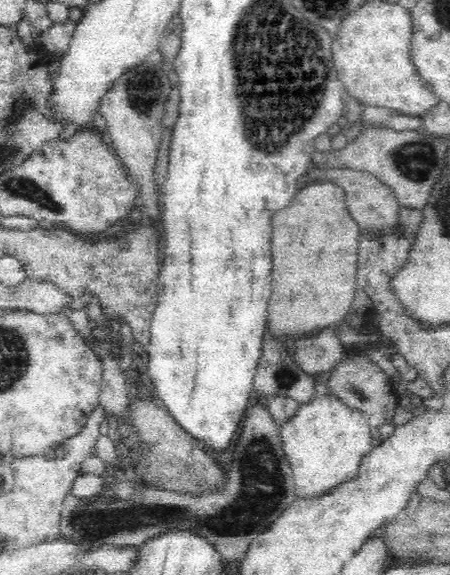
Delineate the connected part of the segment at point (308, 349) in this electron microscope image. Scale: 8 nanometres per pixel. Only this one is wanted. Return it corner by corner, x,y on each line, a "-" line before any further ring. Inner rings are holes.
336,327
324,328
312,337
295,342
296,352
293,357
298,368
308,376
332,369
344,353

